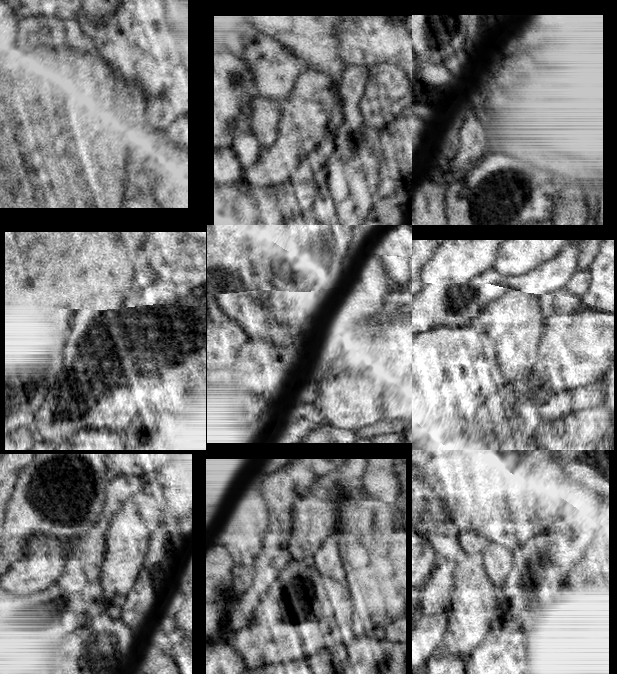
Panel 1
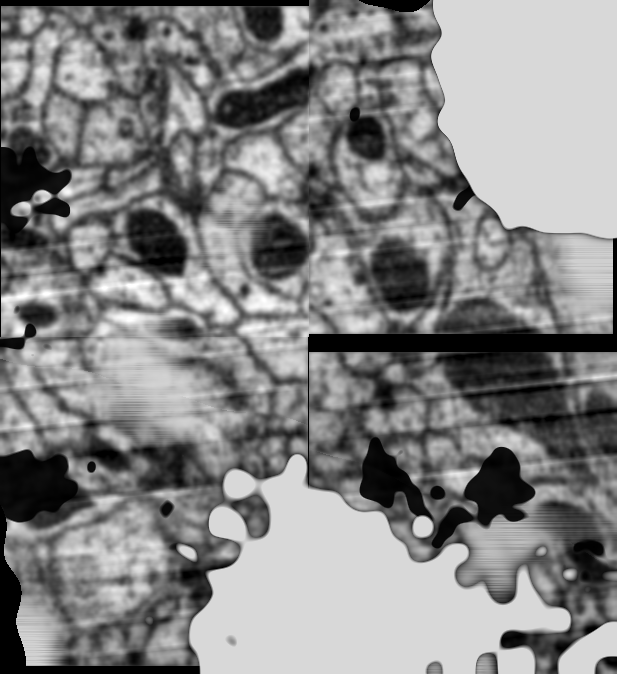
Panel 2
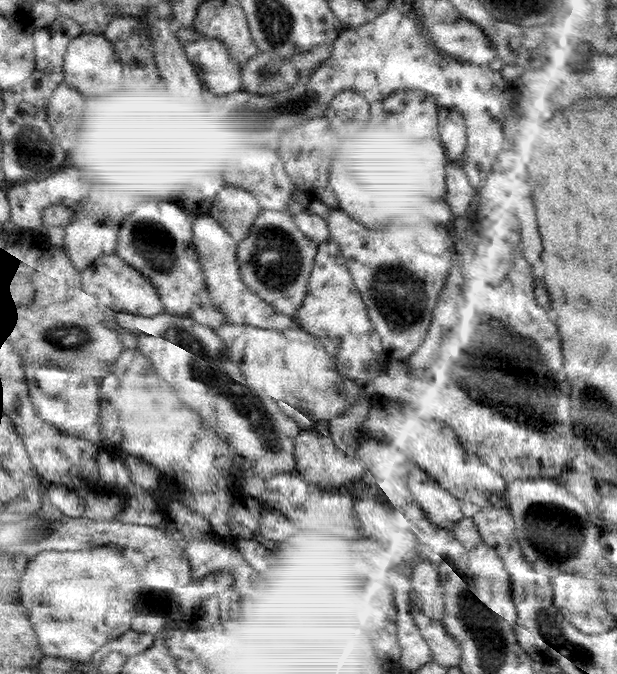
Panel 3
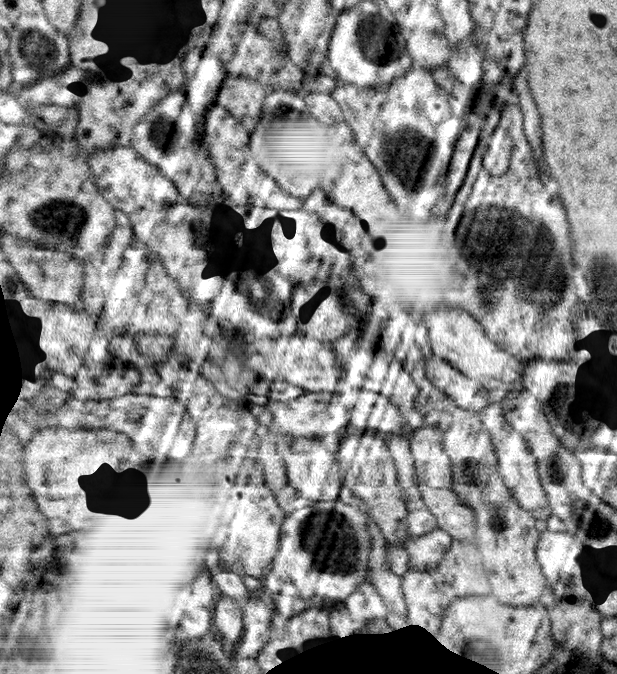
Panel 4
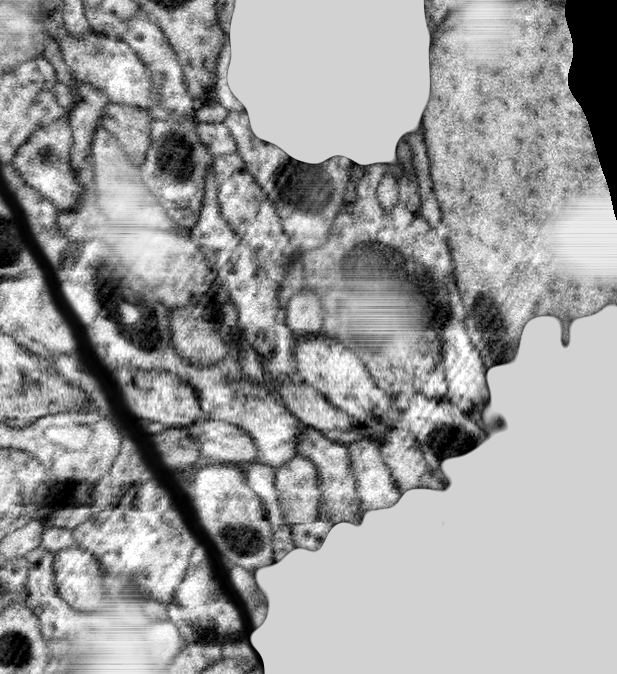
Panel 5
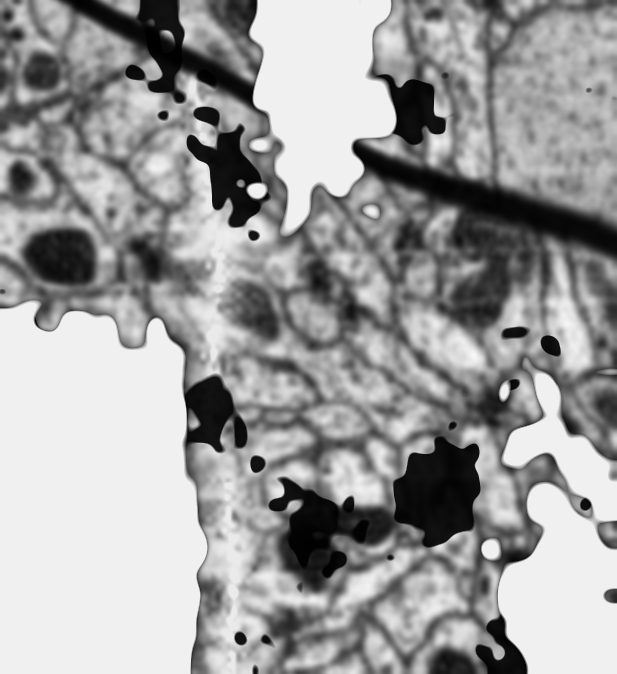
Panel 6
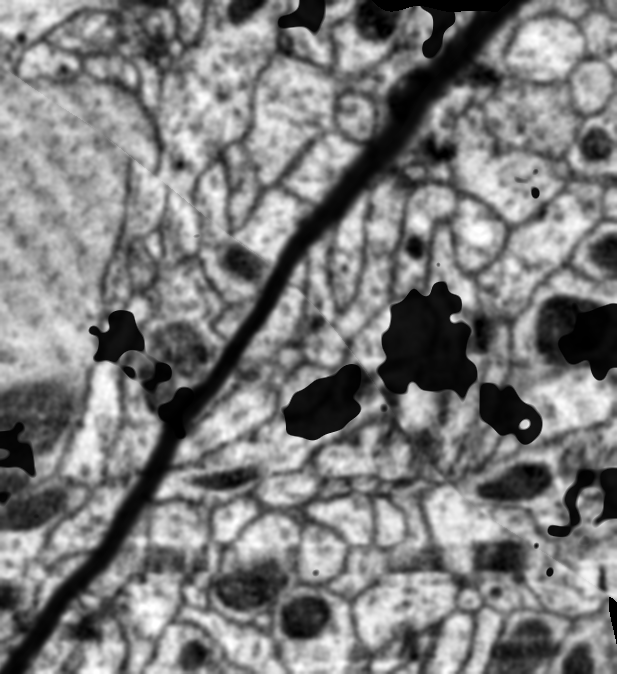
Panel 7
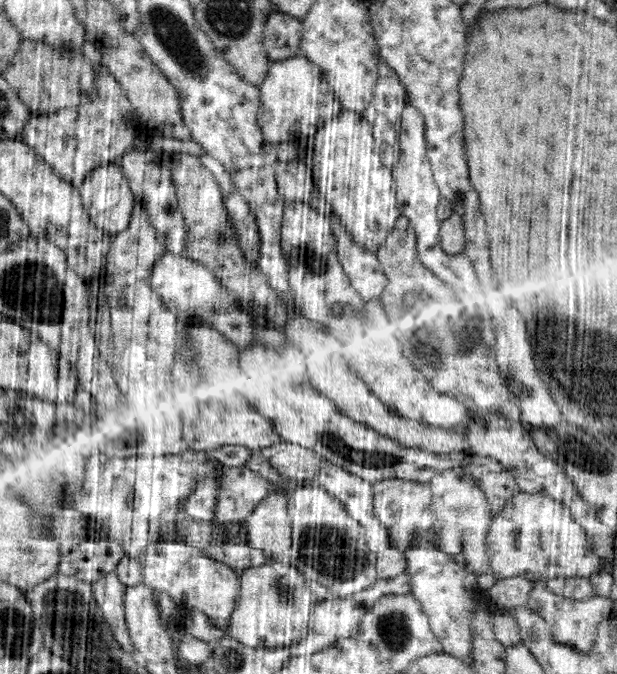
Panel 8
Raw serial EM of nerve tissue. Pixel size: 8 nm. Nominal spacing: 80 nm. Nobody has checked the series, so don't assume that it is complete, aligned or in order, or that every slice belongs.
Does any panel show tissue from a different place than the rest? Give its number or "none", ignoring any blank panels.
none

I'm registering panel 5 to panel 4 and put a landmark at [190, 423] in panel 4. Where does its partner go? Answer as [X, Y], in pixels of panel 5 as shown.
[111, 441]

